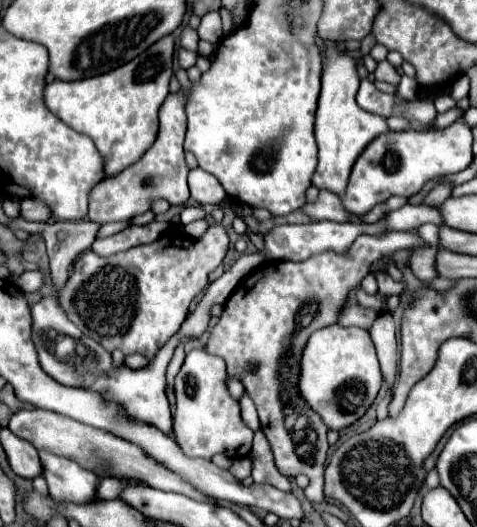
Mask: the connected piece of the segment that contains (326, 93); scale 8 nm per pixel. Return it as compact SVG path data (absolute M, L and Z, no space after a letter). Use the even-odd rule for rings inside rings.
M325 45L323 49L323 83L319 95L319 109L315 119L315 137L319 145L319 165L313 175L313 185L317 189L329 189L337 195L343 195L351 167L367 147L369 141L389 131L387 121L381 115L361 109L355 101L359 89L357 63L351 55L335 45Z

